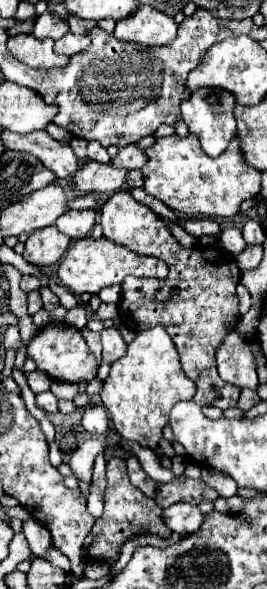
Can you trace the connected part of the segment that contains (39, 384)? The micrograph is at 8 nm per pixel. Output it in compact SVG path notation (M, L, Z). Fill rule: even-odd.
M36 369L36 371L30 371L30 373L24 373L26 379L28 379L28 385L34 393L42 393L42 391L48 391L50 389L50 383L52 383L52 377L46 375L44 371Z

